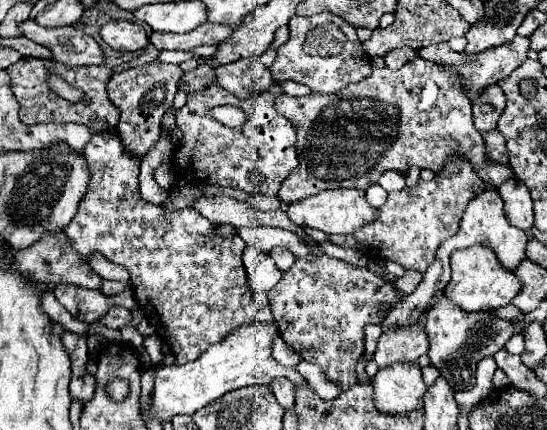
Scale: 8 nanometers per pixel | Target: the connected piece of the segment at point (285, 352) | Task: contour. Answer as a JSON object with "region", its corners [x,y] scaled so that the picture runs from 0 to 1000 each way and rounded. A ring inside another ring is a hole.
{"region":[[[510,781],[499,786],[499,805],[495,805],[495,814],[499,814],[503,837],[506,837],[510,847],[517,847],[521,856],[536,856],[536,851],[550,837],[550,828],[539,823],[525,800],[517,800],[517,791],[514,791]]]}

